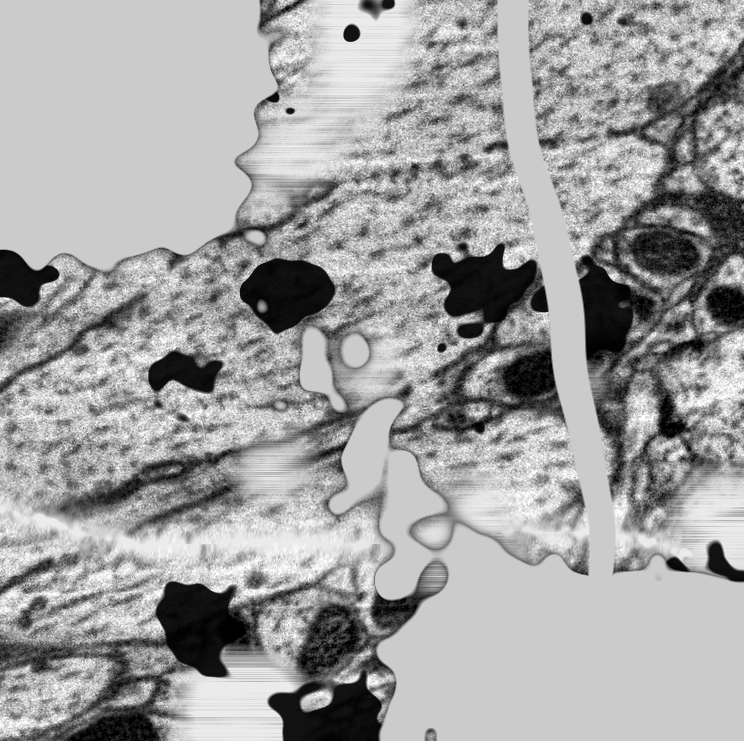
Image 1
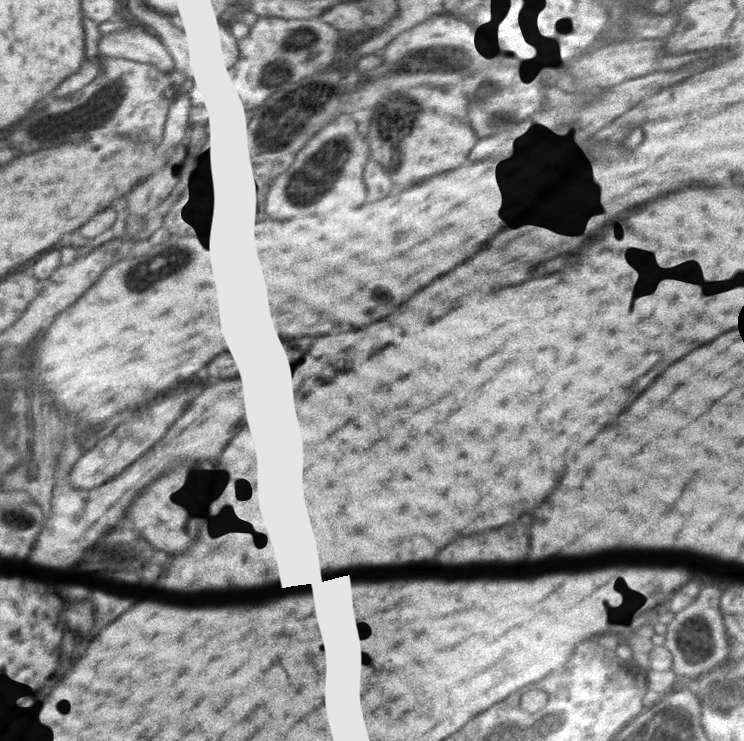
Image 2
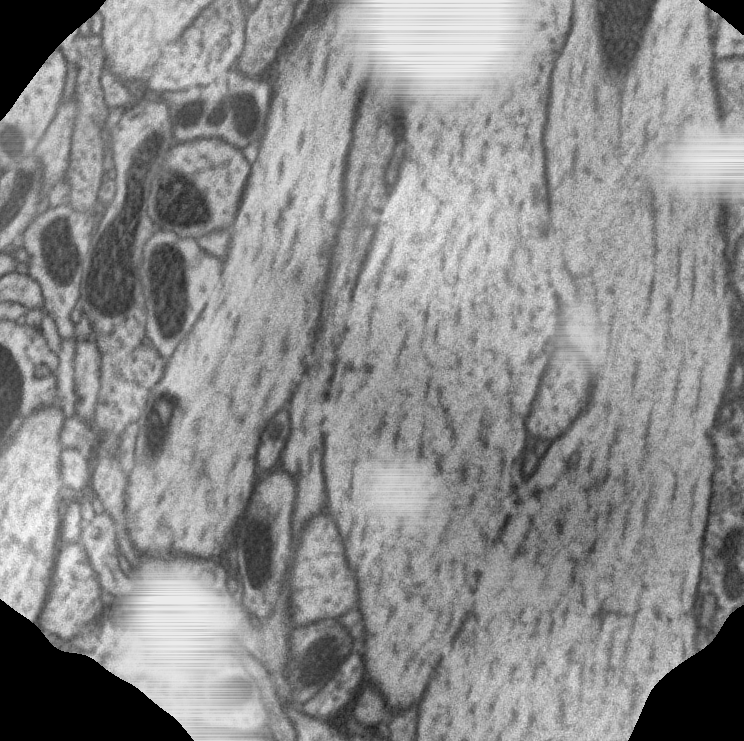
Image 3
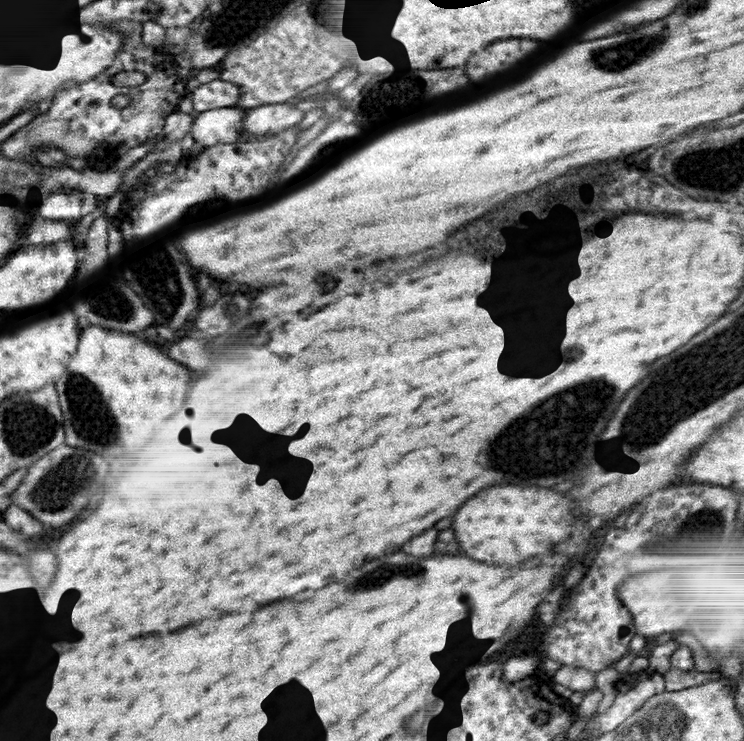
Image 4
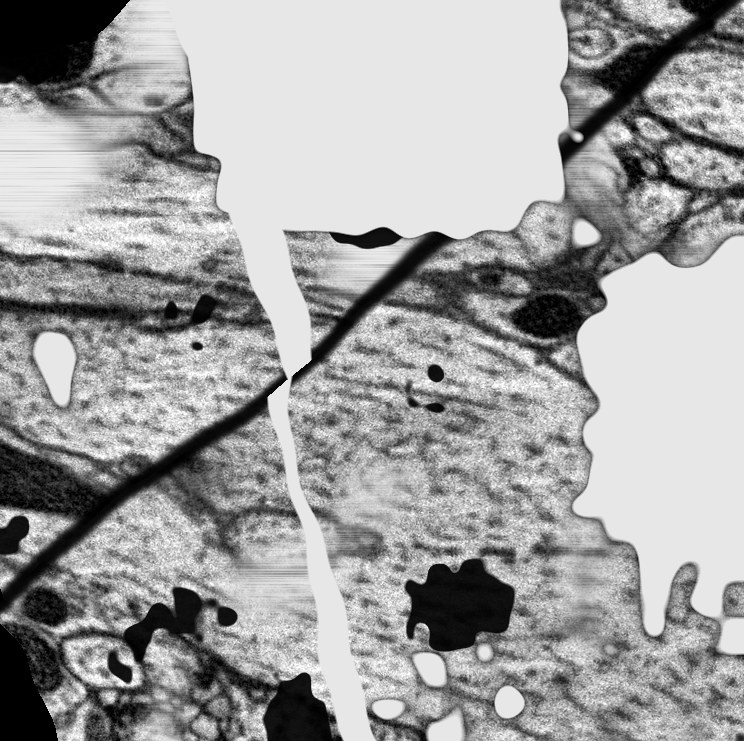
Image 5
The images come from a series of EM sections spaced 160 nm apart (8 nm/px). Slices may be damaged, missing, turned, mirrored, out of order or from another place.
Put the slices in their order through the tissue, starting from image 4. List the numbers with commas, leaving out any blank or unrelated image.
4, 5, 1, 3, 2

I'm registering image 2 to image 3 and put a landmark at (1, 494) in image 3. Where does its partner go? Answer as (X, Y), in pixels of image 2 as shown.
(22, 182)

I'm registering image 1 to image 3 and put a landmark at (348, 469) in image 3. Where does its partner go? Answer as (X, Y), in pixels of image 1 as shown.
(439, 334)

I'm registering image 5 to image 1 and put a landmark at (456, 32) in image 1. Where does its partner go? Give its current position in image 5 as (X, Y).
(544, 680)

